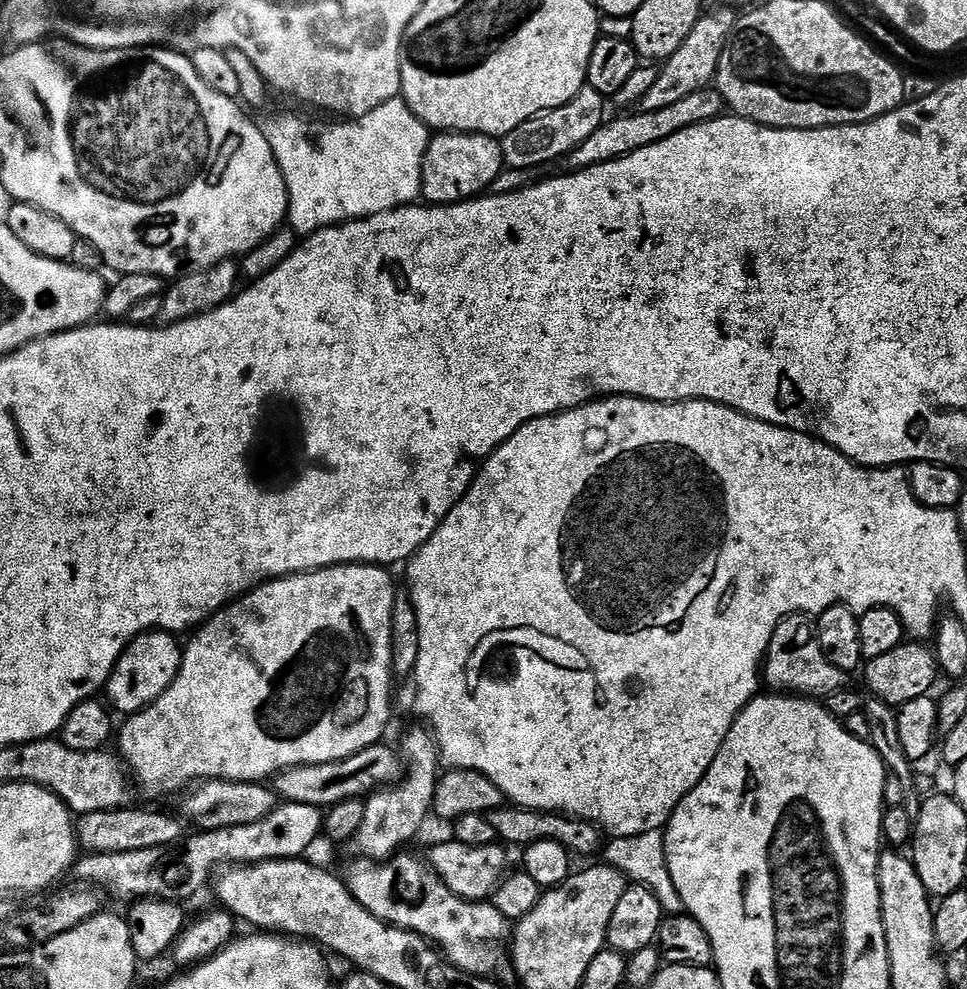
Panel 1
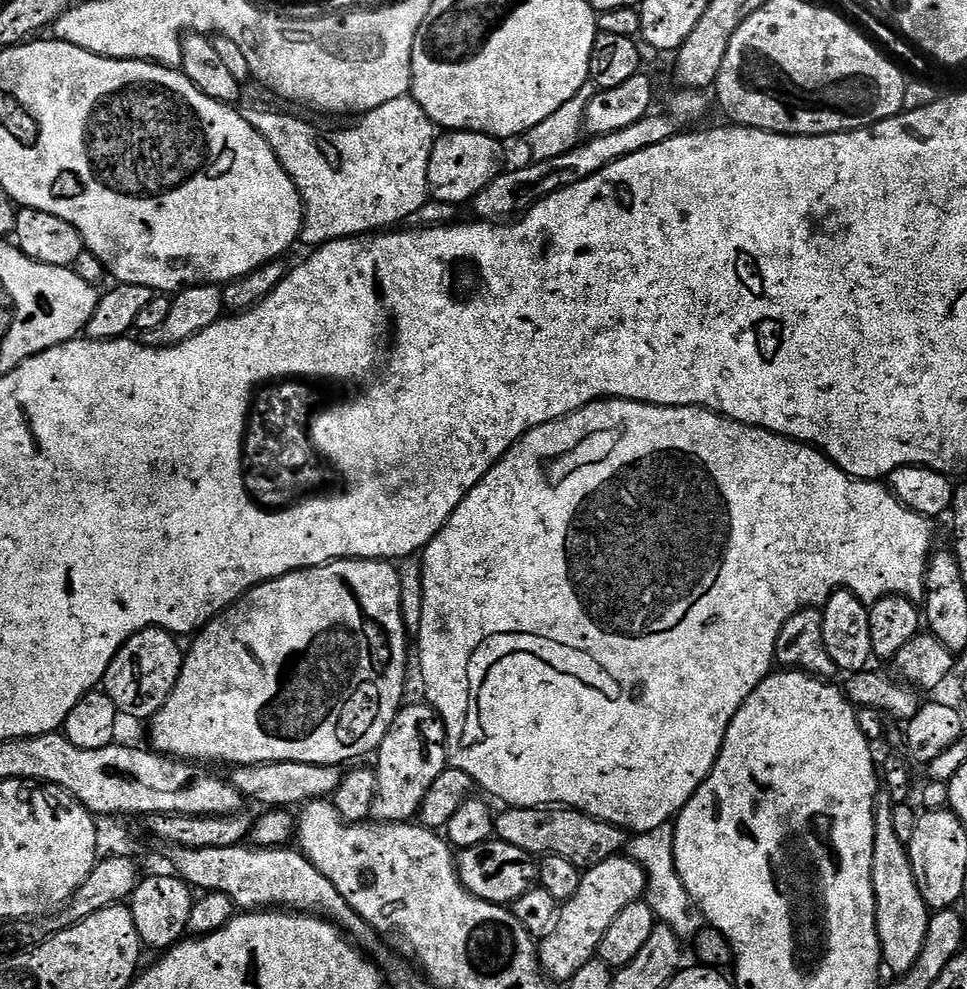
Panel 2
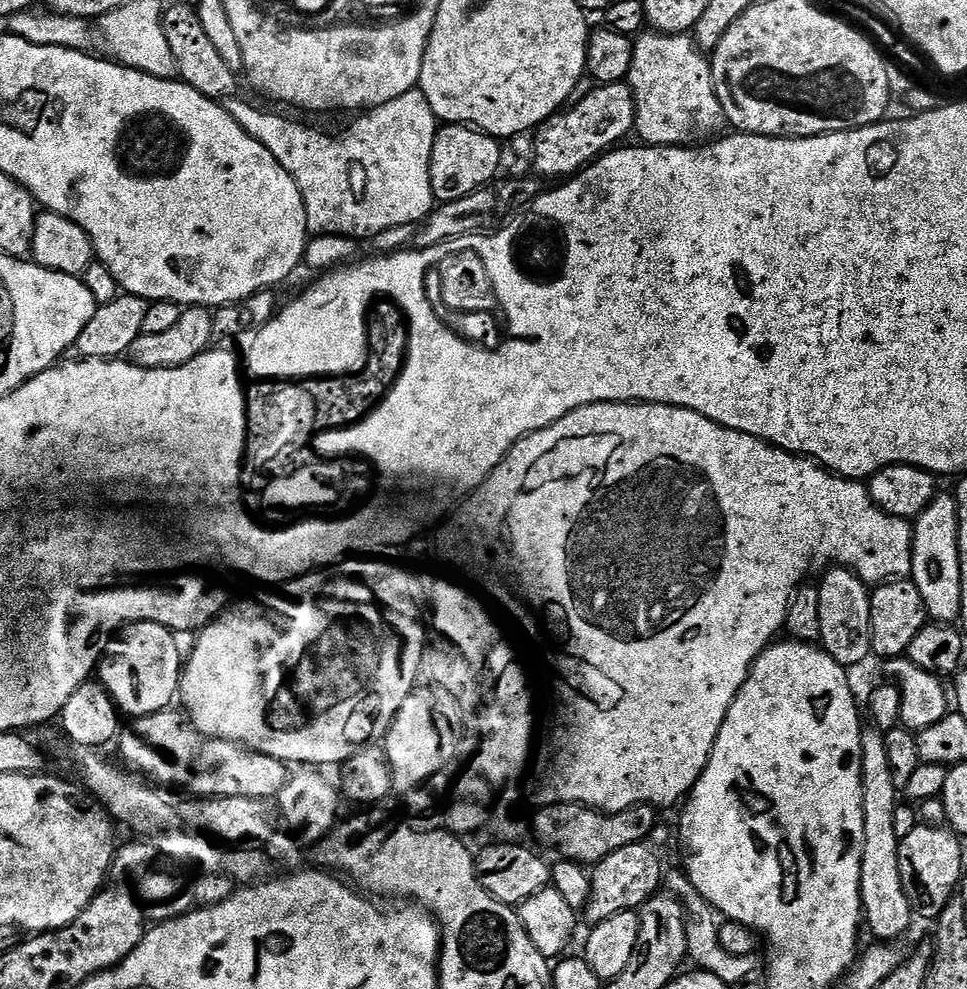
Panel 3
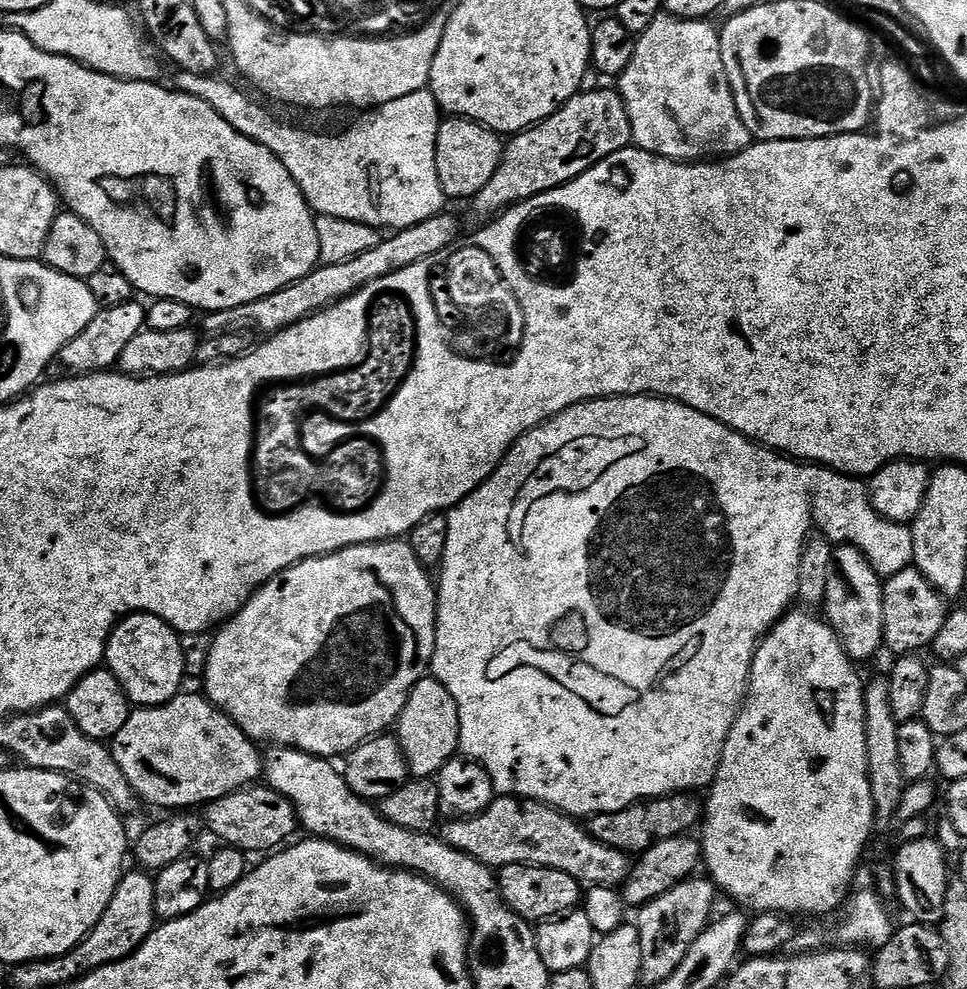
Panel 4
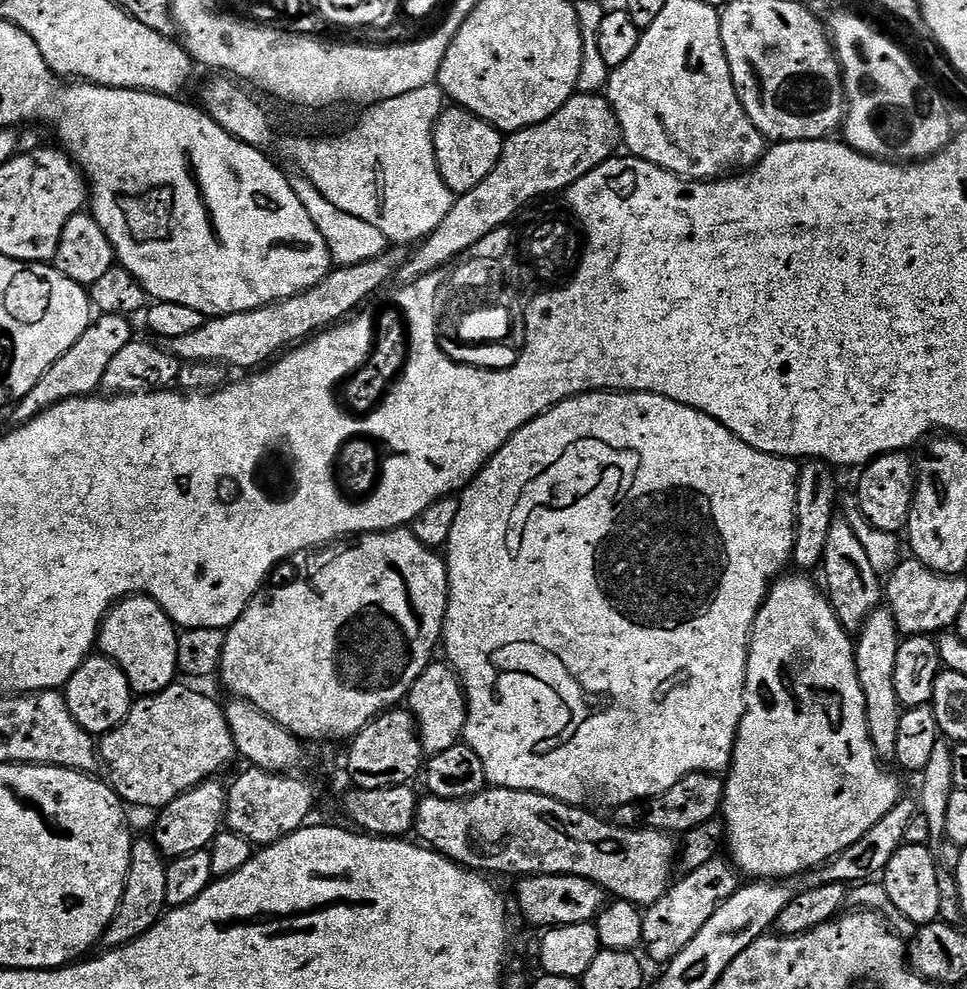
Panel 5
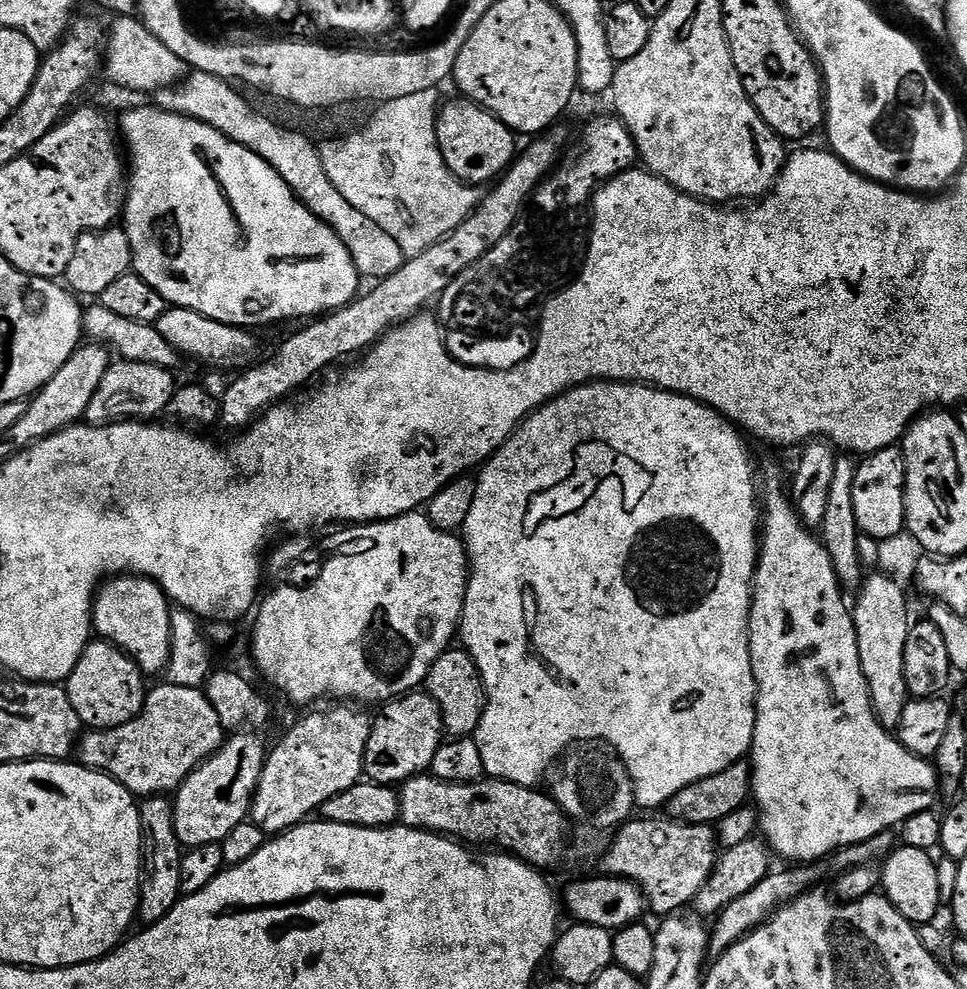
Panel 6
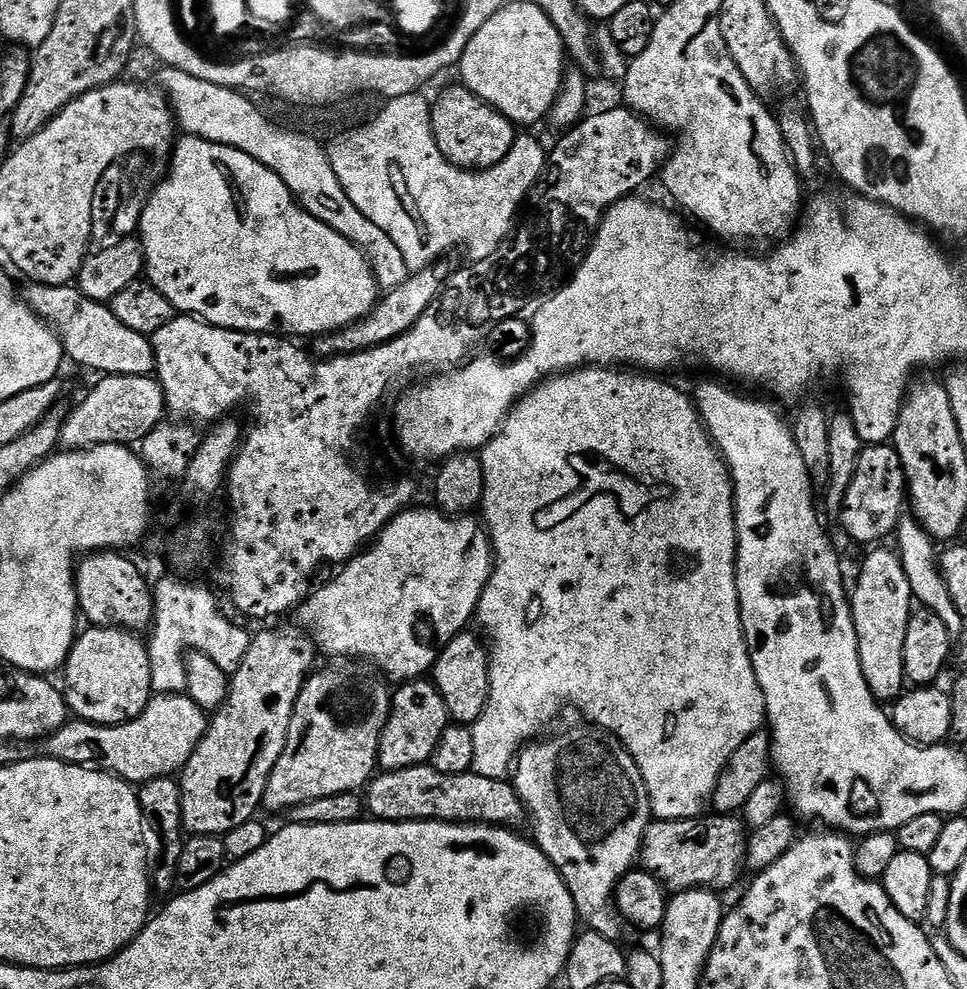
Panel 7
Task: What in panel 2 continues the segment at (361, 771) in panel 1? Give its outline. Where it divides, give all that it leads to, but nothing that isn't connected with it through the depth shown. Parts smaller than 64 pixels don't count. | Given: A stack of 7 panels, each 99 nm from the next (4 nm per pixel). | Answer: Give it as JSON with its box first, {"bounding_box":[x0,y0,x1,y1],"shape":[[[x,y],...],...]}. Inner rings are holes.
{"bounding_box":[230,762,342,810],"shape":[[[270,762],[269,764],[242,764],[231,769],[230,781],[240,793],[244,795],[245,801],[251,802],[252,800],[256,804],[264,804],[265,809],[268,810],[292,810],[297,806],[303,806],[310,803],[312,800],[322,800],[331,797],[332,793],[338,790],[340,785],[340,777],[342,775],[341,769],[334,764],[307,764],[306,762]]]}

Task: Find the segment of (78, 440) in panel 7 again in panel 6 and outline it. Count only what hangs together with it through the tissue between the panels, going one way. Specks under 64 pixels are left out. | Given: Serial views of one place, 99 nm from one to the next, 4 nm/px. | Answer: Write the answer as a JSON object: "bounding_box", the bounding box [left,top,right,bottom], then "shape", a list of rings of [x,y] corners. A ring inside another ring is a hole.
{"bounding_box":[87,359,178,426],"shape":[[[117,359],[109,363],[102,386],[98,386],[98,394],[90,398],[87,423],[93,426],[110,424],[122,420],[142,420],[156,418],[168,407],[170,398],[175,394],[178,380],[173,373],[162,366],[150,366],[150,362],[134,362]]]}

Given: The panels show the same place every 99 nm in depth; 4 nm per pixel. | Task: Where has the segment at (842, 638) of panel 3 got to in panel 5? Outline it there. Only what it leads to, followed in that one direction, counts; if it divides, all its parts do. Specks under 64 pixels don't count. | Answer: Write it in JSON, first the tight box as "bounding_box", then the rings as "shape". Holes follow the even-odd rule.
{"bounding_box":[823,519,882,634],"shape":[[[833,519],[830,534],[826,538],[823,572],[825,584],[823,587],[826,589],[827,598],[832,603],[838,622],[849,634],[859,633],[872,612],[881,607],[882,576],[874,570],[866,549],[862,547],[856,531],[848,525],[847,519]]]}

